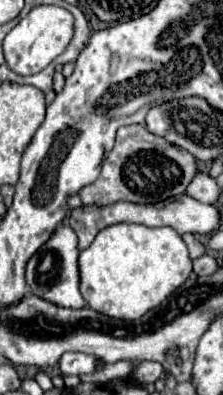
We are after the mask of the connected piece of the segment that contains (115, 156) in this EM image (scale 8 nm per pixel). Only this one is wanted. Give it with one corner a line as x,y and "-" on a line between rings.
136,132
128,134
130,136
118,136
112,152
102,162
102,172
98,180
78,192
82,202
92,206
110,206
116,202
158,204
172,196
186,194
188,184
198,172
196,158
170,142
146,142

